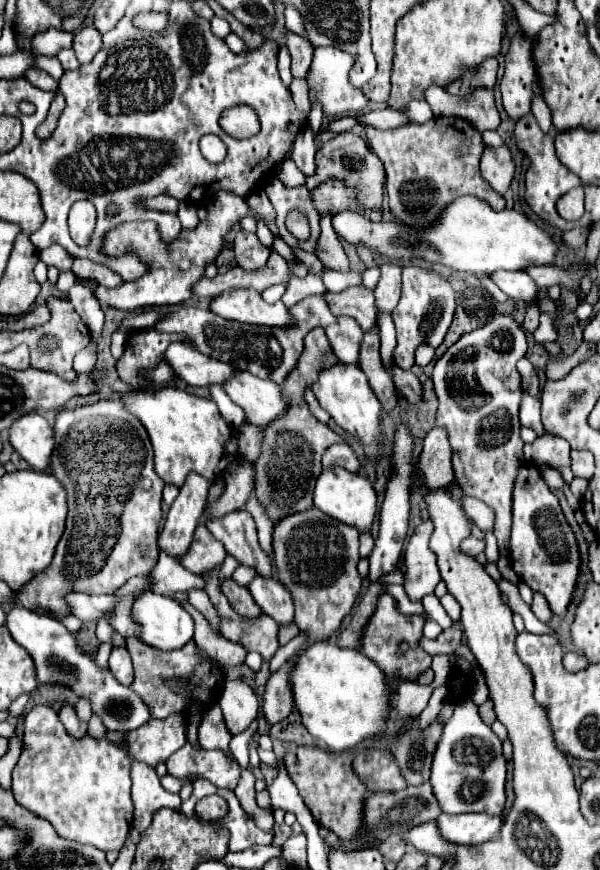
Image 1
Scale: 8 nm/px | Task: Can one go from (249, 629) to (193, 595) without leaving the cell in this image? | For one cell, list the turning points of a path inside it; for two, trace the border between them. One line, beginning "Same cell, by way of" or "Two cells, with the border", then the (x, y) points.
Two cells, with the border (203, 590), (208, 593), (208, 596), (210, 597), (212, 604), (214, 604), (214, 606), (217, 608), (220, 619), (219, 627), (221, 630), (221, 634)

